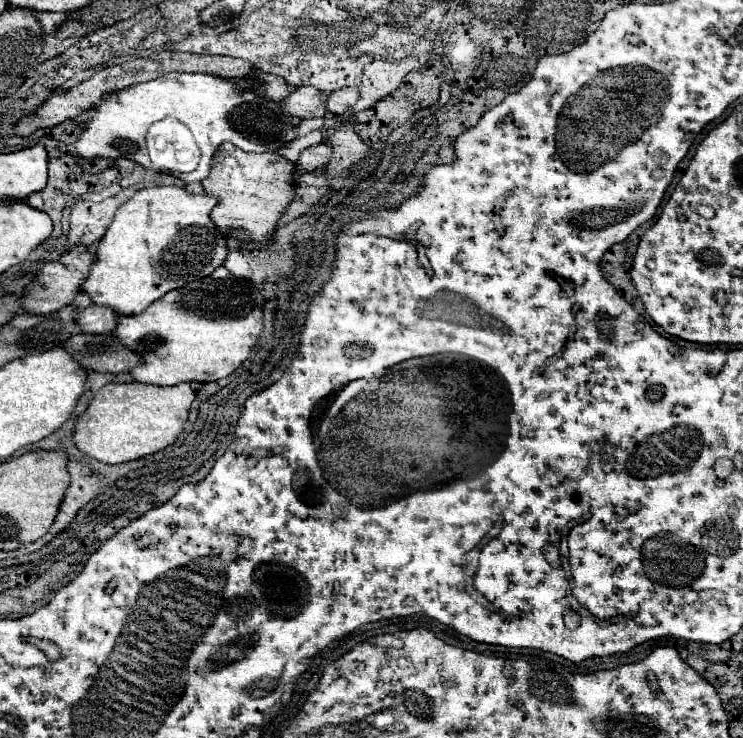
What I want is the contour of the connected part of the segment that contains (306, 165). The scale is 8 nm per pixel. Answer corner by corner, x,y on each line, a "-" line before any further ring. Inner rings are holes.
320,142
316,146
310,146
302,152
298,164
296,164
296,172
314,172
314,170
322,170
328,160
330,160
330,144
326,142

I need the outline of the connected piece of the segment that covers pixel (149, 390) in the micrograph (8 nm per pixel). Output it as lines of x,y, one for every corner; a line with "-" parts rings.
142,382
106,384
90,402
88,410
76,420
74,442
80,452
104,462
122,464
160,452
176,442
196,398
194,384
154,386

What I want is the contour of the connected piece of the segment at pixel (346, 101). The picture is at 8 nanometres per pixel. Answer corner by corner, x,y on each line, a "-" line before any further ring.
356,86
340,88
340,90
330,94
330,98
328,98
328,112
336,114
336,116
342,116
350,108
354,108
356,100
358,100
358,88

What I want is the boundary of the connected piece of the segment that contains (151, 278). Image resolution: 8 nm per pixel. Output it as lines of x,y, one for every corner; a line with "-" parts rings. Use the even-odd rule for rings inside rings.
180,186
138,190
120,206
96,246
98,260
84,280
82,290
90,294
92,302
110,306
120,314
140,314
166,292
212,274
228,256
224,236
210,220
216,204
214,196
190,194

